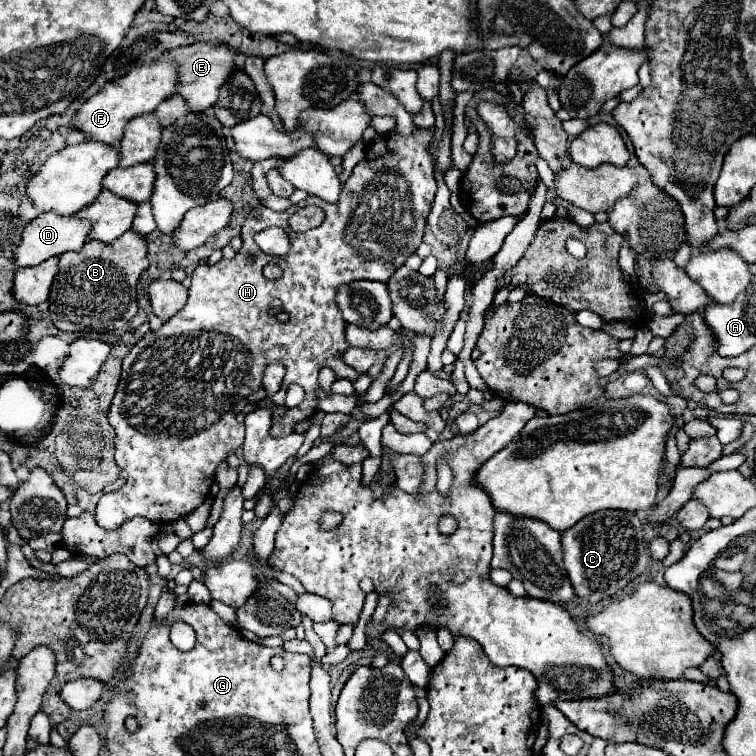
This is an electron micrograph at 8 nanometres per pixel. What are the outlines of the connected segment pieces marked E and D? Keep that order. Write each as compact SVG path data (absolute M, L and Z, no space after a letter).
M195 43L179 49L171 49L169 57L175 59L177 71L179 71L179 83L175 85L175 95L181 95L191 111L205 111L209 109L215 99L219 97L219 87L225 83L225 79L235 71L235 59L237 51L225 47L225 45L209 45L209 43Z
M41 213L31 223L27 223L27 227L23 227L21 243L13 253L13 263L17 267L33 267L49 257L59 257L61 253L67 251L79 251L87 241L89 231L91 231L91 223L85 219L77 219L75 215L61 217L55 213Z

